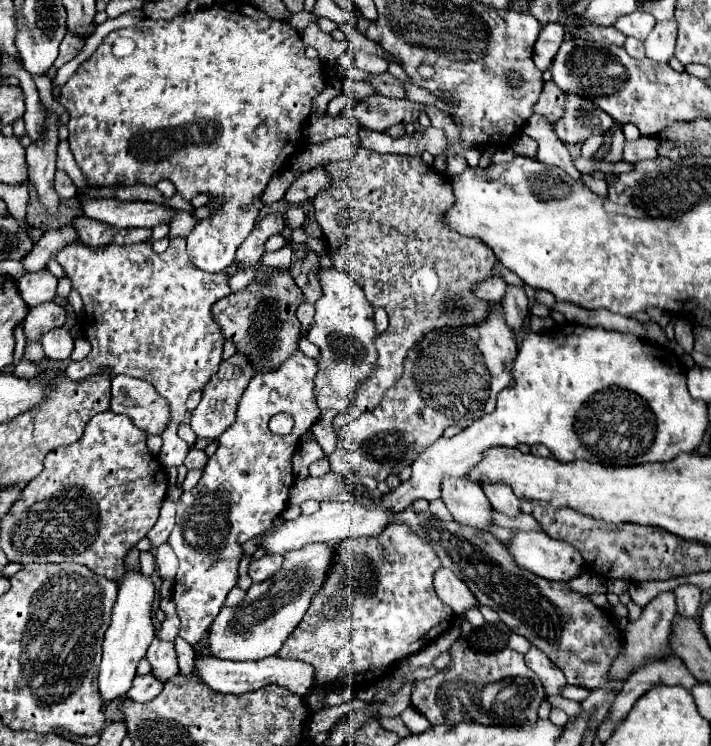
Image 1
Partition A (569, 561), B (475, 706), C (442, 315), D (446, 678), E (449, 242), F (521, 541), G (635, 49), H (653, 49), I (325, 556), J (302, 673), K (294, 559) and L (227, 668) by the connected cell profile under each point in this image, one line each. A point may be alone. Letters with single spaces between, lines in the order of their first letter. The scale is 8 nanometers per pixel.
A F
B D
C E
G
H
I K
J L

